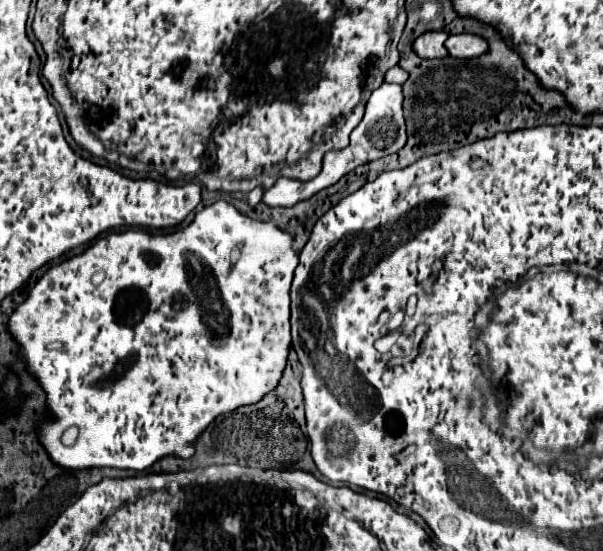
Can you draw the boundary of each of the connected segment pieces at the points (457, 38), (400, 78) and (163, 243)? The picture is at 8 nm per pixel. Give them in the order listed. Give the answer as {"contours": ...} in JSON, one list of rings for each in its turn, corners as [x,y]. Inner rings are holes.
{"contours":[[[[451,35],[445,43],[449,55],[453,57],[459,57],[459,59],[467,59],[467,57],[479,57],[485,53],[487,49],[487,41],[483,37],[477,37],[477,35]]],[[[399,65],[391,67],[391,69],[385,73],[385,81],[387,81],[387,83],[399,83],[399,85],[403,85],[407,79],[409,79],[409,73],[407,73],[405,69],[401,69]]],[[[217,201],[195,215],[195,219],[181,231],[169,235],[151,235],[145,231],[121,231],[99,239],[81,255],[75,255],[51,267],[29,291],[29,297],[15,309],[9,319],[9,331],[19,341],[21,353],[29,363],[29,371],[39,379],[47,393],[47,403],[53,411],[53,421],[39,425],[39,439],[49,451],[49,457],[67,469],[87,467],[117,467],[143,471],[165,455],[189,459],[193,455],[191,443],[201,431],[221,413],[233,411],[241,405],[257,403],[265,393],[273,391],[285,369],[289,335],[289,287],[299,259],[291,247],[291,237],[267,221],[249,219],[233,205]],[[67,287],[77,287],[77,297]]]]}

